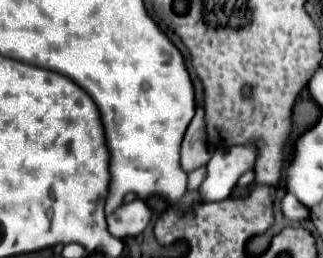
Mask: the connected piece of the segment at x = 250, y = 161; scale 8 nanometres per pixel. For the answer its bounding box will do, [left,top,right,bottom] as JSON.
[199,144,259,202]

